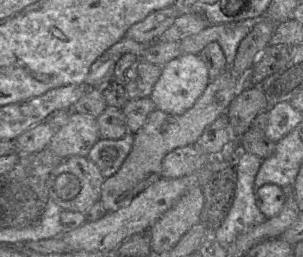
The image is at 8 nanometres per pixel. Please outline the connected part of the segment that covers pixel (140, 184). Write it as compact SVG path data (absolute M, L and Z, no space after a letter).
M230 69L209 82L194 105L180 115L165 113L155 109L147 117L141 128L134 133L130 153L118 171L103 181L100 202L107 212L114 212L128 205L140 192L162 178L163 158L172 150L193 145L206 127L226 113L226 110L239 91L239 81Z

